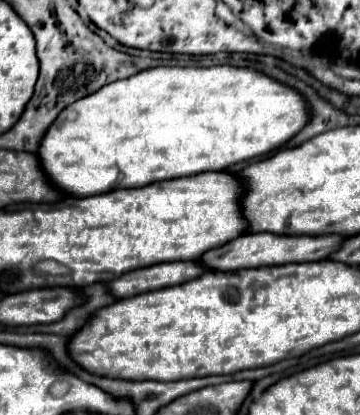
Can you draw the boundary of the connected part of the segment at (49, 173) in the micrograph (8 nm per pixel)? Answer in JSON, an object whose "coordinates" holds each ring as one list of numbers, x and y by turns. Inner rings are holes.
{"coordinates":[[217,65,217,67,155,67,155,69,147,69,147,71,139,71,133,77,109,83,105,87,101,87,99,91,77,99,75,103,71,103,69,107,65,107,59,117,49,125,45,137,39,143,37,149,37,157,41,161,41,169,47,177,47,181,53,181,53,185,57,185,57,189,61,189,61,193,65,195,73,195,73,197,87,197,87,195,97,195,97,193,105,193,105,191,113,191,113,189,123,189,123,187,143,187,147,183,155,183,155,181,163,181,163,179,175,179,175,177,185,177,185,175,197,175,203,171,223,171,239,161,245,159,253,159,259,157,263,153,269,153,273,149,277,149,279,145,283,145,285,141,289,141,295,133,299,133,303,129,303,125,307,123,309,115,307,115,307,105,303,101,303,97,299,93,295,93,293,89,279,85,277,81,253,71,253,69,237,69,237,67,229,67,229,65]]}

